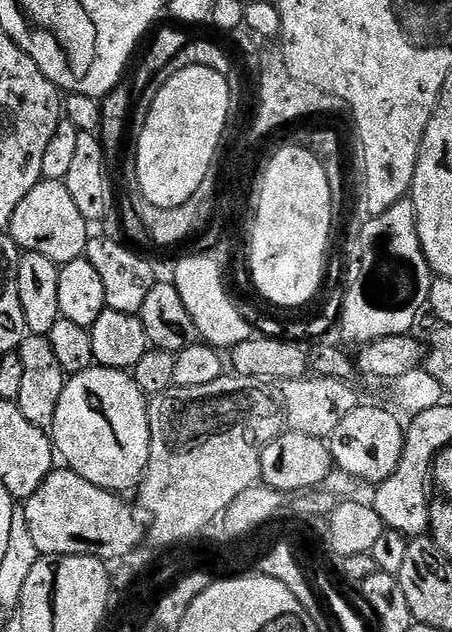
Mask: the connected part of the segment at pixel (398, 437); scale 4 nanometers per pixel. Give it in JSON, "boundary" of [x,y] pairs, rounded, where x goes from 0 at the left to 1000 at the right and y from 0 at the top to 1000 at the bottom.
{"boundary":[[[792,642],[741,680],[726,698],[728,714],[737,717],[739,736],[810,767],[845,766],[883,737],[883,725],[896,704],[896,677],[852,646],[808,646]]]}

